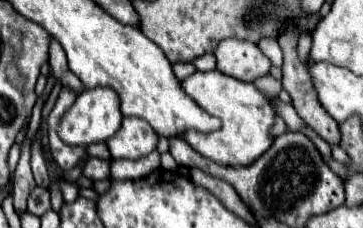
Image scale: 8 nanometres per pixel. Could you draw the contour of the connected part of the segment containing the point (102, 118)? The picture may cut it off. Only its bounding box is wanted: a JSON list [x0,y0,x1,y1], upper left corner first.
[57,87,121,147]

